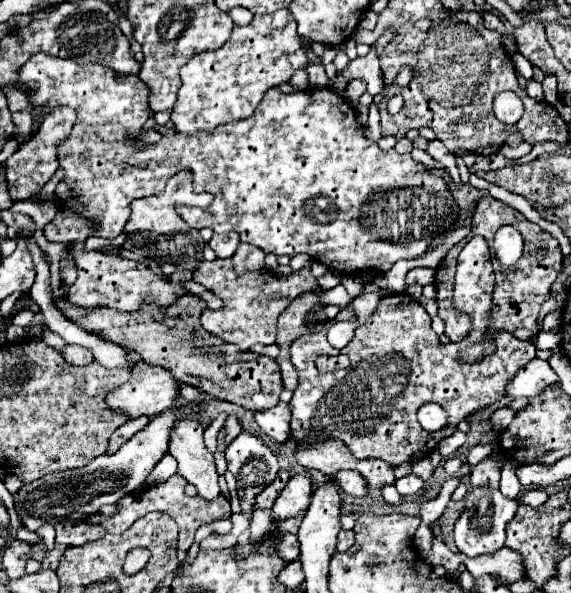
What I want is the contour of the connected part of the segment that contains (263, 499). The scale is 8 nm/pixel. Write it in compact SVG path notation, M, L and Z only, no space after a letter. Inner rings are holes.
M280 471L280 473L276 475L276 479L256 497L256 505L258 505L260 509L270 509L270 507L274 505L276 497L280 495L280 491L286 487L288 479L290 479L290 473L288 473L288 471Z

